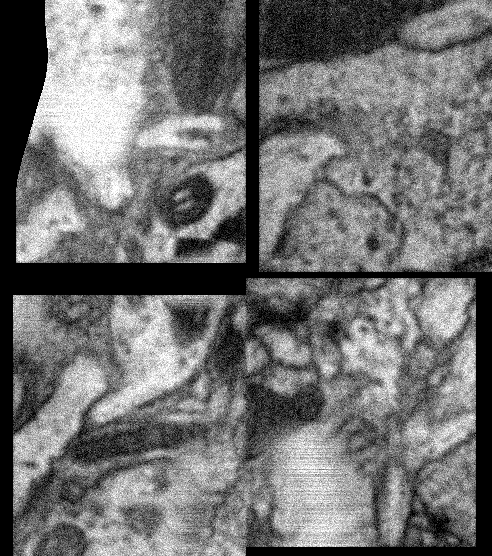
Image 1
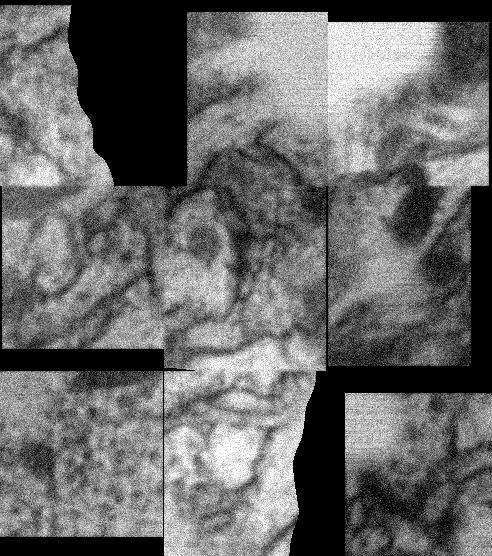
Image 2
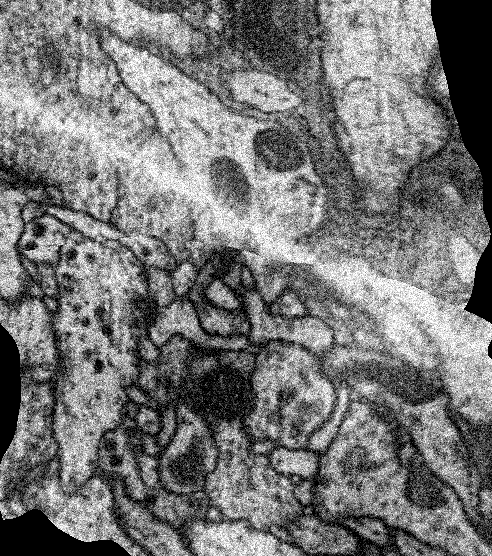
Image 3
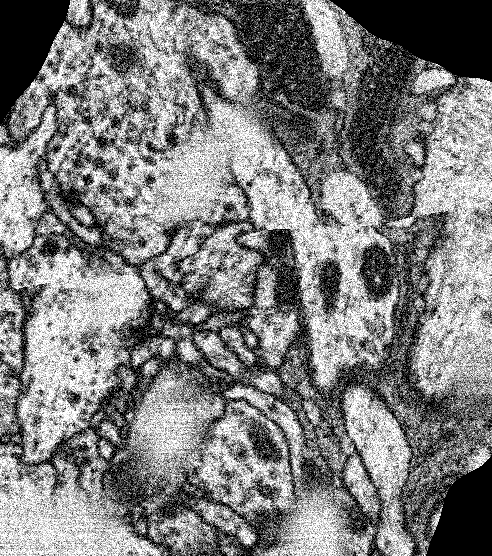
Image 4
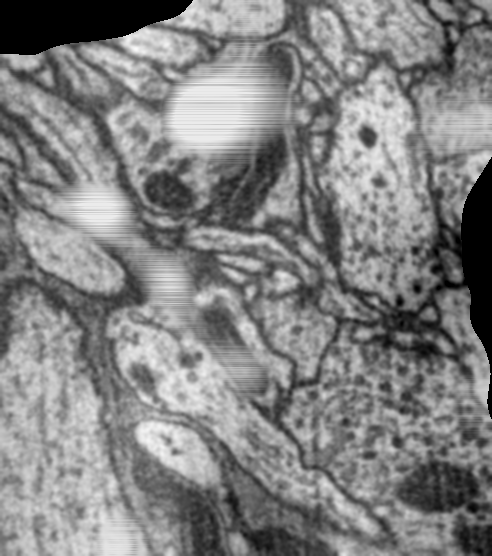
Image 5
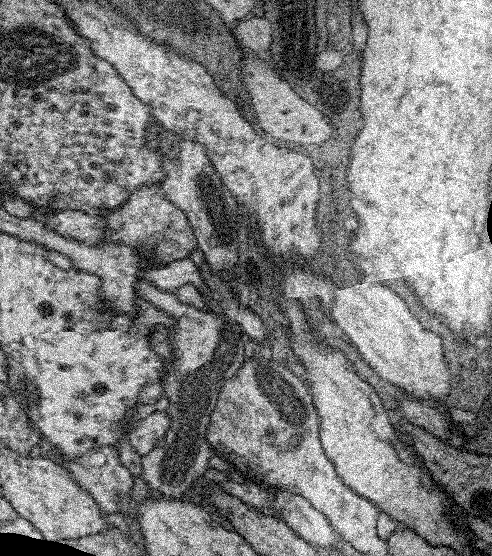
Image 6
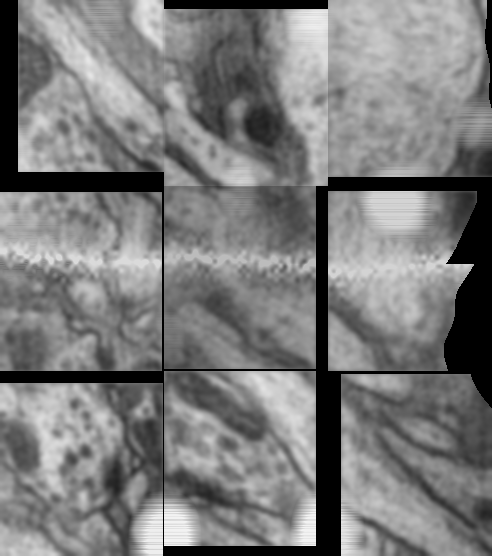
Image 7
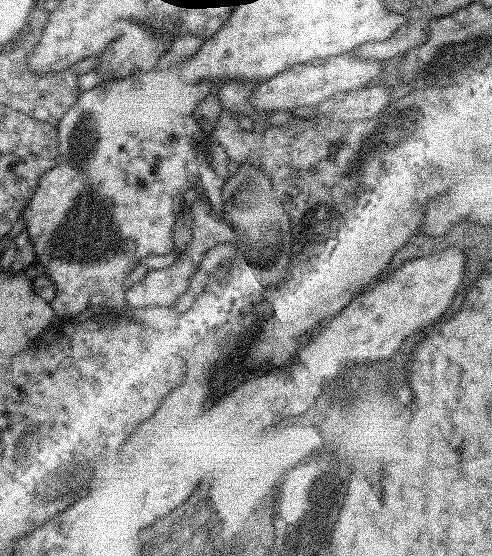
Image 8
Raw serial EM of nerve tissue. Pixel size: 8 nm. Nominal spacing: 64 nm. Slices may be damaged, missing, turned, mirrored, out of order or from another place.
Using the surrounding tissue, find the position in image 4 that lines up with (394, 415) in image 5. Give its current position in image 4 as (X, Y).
(130, 151)

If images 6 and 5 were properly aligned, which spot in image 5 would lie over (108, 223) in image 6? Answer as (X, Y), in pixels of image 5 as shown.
(337, 335)

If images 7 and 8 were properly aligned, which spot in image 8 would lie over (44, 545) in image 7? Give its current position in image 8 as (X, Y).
(112, 32)

